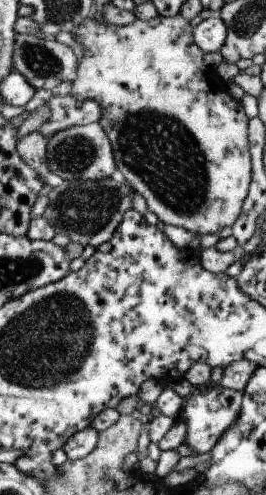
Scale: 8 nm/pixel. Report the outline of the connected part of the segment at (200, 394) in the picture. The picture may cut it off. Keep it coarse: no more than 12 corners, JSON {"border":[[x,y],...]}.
{"border":[[193,389],[187,445],[210,452],[241,411],[242,392]]}

